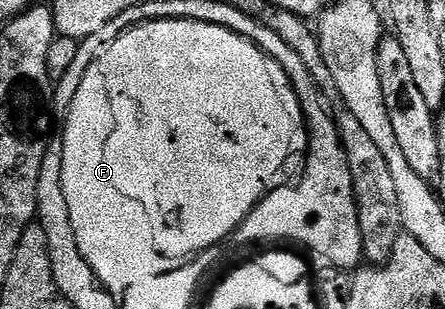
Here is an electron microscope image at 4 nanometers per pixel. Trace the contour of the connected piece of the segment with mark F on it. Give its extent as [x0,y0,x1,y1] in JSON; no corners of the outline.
[61,20,308,292]

